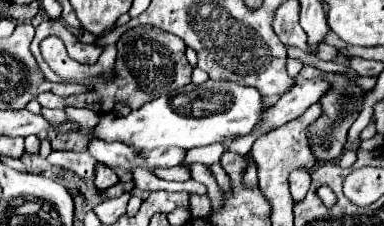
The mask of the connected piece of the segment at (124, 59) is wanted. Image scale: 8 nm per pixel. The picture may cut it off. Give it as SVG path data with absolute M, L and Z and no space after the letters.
M135 26L127 30L119 40L117 40L117 78L111 80L109 84L93 84L93 88L85 94L73 94L73 96L57 96L51 92L43 92L37 96L37 102L45 108L89 108L95 110L97 114L105 114L113 110L113 104L117 100L123 100L129 104L129 108L137 110L145 102L169 94L173 90L179 90L181 86L191 82L191 72L193 66L185 58L185 44L167 32L161 32L159 28L149 28L149 26Z

